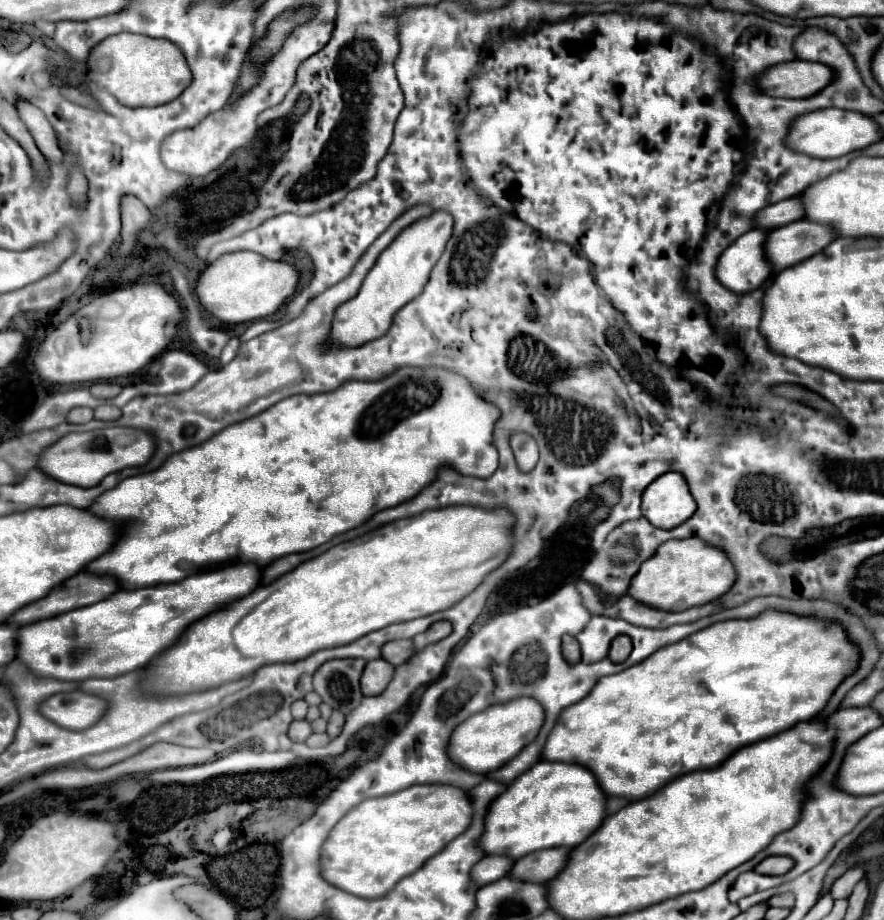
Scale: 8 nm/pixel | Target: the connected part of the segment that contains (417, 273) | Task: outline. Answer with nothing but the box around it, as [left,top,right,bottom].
[330,211,454,347]

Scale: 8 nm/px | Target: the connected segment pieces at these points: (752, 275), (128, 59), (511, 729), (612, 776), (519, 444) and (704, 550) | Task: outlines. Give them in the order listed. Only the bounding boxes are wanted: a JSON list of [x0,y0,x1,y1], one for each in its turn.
[[714,229,770,293],[88,33,192,107],[446,697,544,775],[542,611,858,801],[510,433,538,471],[626,539,734,613]]

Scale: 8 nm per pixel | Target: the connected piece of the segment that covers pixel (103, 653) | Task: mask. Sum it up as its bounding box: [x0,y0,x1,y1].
[16,565,260,681]

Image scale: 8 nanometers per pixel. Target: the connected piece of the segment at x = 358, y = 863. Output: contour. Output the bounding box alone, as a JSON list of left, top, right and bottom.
[320,785,470,899]

